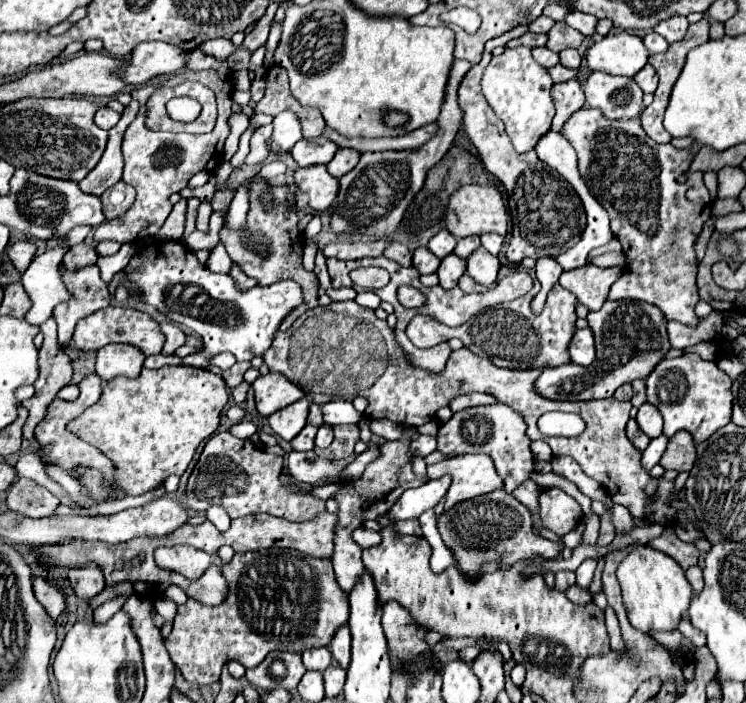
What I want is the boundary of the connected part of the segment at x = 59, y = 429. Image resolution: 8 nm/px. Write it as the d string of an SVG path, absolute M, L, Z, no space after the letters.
M90 374L80 382L80 396L74 402L64 402L64 400L56 400L50 404L50 410L46 414L46 418L36 426L36 440L40 444L38 454L42 454L50 464L54 466L62 466L62 470L66 470L68 474L72 474L76 478L76 468L92 468L92 470L100 470L104 482L112 488L112 494L116 500L122 498L122 490L118 490L116 480L114 480L114 472L116 468L112 466L112 462L100 454L94 446L86 444L84 440L80 440L74 432L68 430L68 422L72 422L74 418L78 418L88 406L92 406L94 402L98 402L102 396L102 380L98 380L98 374Z

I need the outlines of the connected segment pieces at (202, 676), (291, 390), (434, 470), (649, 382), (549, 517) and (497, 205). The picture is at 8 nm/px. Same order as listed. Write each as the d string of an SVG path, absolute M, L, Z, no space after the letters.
M268 548L234 554L234 558L222 566L222 574L228 582L226 600L218 606L206 606L188 598L184 606L178 606L174 628L166 638L170 658L190 684L210 686L218 682L222 666L230 660L238 660L246 668L254 668L272 650L302 654L310 648L328 646L334 632L348 622L348 598L342 594L336 582L330 560L318 560L298 550Z
M280 374L260 376L258 380L254 380L252 388L256 396L256 410L264 418L306 396L302 390L298 390L298 386L294 386L288 378L282 378Z
M464 454L446 458L434 466L428 466L428 478L440 478L444 474L452 476L452 486L444 496L444 510L450 510L454 504L488 494L502 488L494 464L484 454Z
M698 354L664 358L646 378L646 394L648 402L652 402L662 414L664 434L668 438L678 430L686 430L692 434L694 442L700 444L730 422L730 378L716 366L716 362L706 362Z
M550 488L540 494L540 516L544 528L564 536L582 520L582 508L560 488Z
M462 186L454 192L450 198L450 206L446 210L446 228L454 238L466 238L466 236L482 236L488 232L496 232L500 236L506 236L508 230L508 214L504 206L502 194L494 186Z

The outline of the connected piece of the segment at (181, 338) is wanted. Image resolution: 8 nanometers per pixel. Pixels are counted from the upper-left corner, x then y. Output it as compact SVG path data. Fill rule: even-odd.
M162 322L160 330L166 336L166 344L164 344L162 354L172 354L176 348L186 344L186 334L174 322Z

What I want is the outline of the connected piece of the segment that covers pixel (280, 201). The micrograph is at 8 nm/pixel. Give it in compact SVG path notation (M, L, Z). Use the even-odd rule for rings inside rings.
M254 182L252 184L252 190L250 190L250 210L248 210L248 230L250 237L255 237L258 234L262 234L265 237L268 244L270 244L270 254L268 256L260 256L259 253L252 251L249 248L243 247L240 237L240 232L230 232L226 228L220 230L220 240L224 242L226 246L226 252L230 254L230 258L234 262L240 264L240 268L258 280L258 284L272 284L272 282L278 282L278 280L294 280L302 286L304 294L306 294L306 302L294 310L292 314L286 316L286 320L282 322L280 330L286 332L294 320L298 316L302 316L304 312L308 310L314 310L318 306L318 276L314 272L306 272L304 266L302 266L302 234L298 232L296 224L298 224L298 214L296 210L294 212L288 212L288 204L294 202L294 192L282 184L282 186L268 186L266 182Z

